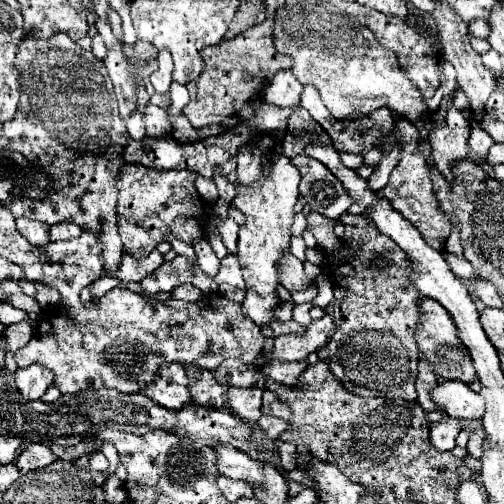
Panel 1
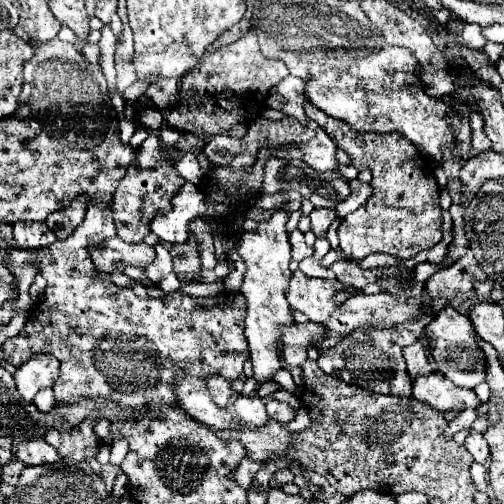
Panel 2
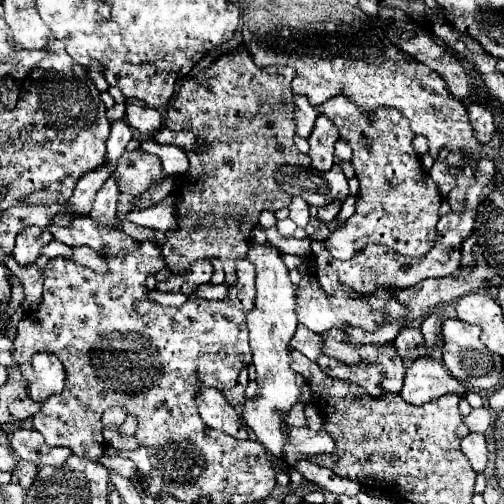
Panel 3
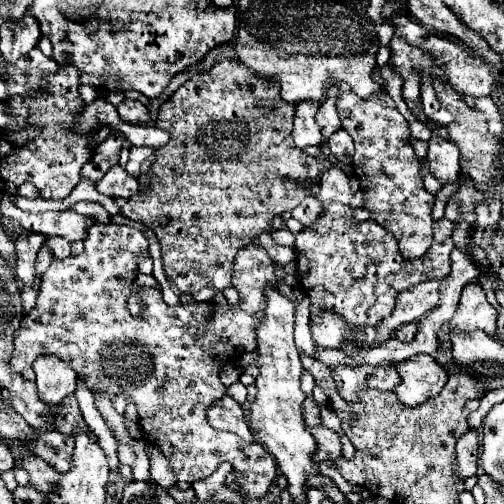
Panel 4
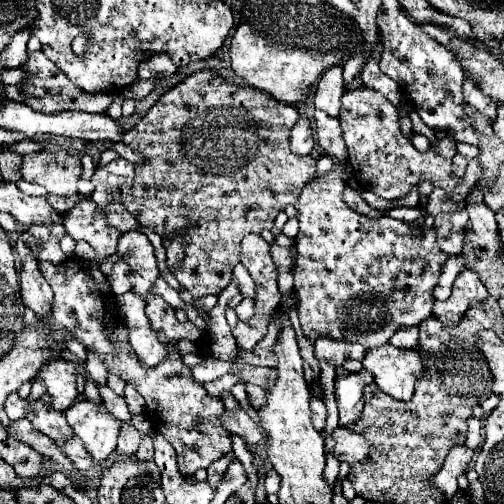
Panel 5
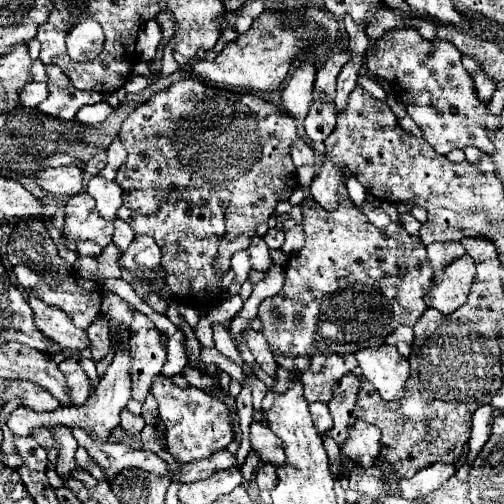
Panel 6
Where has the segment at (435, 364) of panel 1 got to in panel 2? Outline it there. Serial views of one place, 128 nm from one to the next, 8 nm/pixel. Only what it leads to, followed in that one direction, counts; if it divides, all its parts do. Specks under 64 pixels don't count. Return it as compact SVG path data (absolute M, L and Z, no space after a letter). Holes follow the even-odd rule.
M452 306L442 308L440 312L436 312L432 324L428 324L426 338L430 342L430 354L436 362L436 370L442 372L456 386L474 388L474 386L478 386L480 382L486 380L484 352L480 352L480 346L474 340L474 326L472 326L468 316L460 314Z

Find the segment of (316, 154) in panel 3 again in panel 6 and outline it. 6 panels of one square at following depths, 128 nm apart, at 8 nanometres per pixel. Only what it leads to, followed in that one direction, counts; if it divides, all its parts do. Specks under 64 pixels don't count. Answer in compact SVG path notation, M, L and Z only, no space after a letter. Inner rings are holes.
M338 52L334 54L316 74L316 82L314 82L314 98L316 100L324 100L322 96L326 96L326 100L330 104L334 104L334 96L336 96L336 76L342 70L342 66L348 60L348 52Z

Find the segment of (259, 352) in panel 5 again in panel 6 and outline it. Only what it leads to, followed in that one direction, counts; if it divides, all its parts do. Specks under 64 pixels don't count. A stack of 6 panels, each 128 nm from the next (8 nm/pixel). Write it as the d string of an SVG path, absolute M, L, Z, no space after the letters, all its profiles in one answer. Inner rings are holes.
M340 184L338 196L340 196L340 204L338 204L338 208L336 208L334 212L324 210L312 196L306 196L306 198L300 202L302 216L304 216L302 226L304 226L306 244L304 244L304 248L302 248L300 252L296 252L296 254L288 260L288 264L286 264L286 284L284 284L282 292L276 294L274 298L266 298L266 300L260 304L260 308L258 308L258 318L260 318L260 322L262 322L262 334L264 334L264 338L268 340L272 352L278 352L278 354L284 354L284 356L286 356L286 354L290 354L290 356L314 356L316 352L354 354L354 352L358 352L358 350L362 350L362 348L368 348L368 346L380 346L382 340L384 340L396 326L402 326L402 324L404 324L404 326L414 326L414 324L420 320L420 316L424 314L424 310L428 308L426 302L424 302L424 296L426 296L426 294L430 292L430 288L432 288L432 266L430 266L430 262L428 262L426 246L422 244L420 236L418 236L418 234L414 234L414 236L408 234L402 224L394 224L394 222L390 222L388 228L376 228L374 224L370 224L370 220L352 204L352 200L350 200L350 196L348 196L348 190L346 190L346 184ZM348 294L350 294L350 302L348 302L348 304L346 304L346 300L344 300L342 304L336 302L336 296L346 296L346 298L348 298ZM330 324L334 324L334 326L338 328L338 338L328 338L328 336L332 334L332 332L328 332L328 326L330 326Z

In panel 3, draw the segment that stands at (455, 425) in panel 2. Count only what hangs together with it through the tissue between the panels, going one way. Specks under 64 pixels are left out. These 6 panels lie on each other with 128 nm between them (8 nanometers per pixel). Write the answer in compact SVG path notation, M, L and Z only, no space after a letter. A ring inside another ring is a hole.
M488 406L474 408L468 416L464 416L462 422L468 426L470 432L487 433L492 426L492 412Z

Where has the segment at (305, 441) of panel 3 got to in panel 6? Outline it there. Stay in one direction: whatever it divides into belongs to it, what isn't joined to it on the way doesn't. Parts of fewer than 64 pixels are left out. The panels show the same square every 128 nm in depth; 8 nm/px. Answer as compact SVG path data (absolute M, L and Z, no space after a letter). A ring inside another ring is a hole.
M358 420L348 434L348 440L340 444L340 450L350 462L370 468L380 454L380 438L381 431L377 426Z

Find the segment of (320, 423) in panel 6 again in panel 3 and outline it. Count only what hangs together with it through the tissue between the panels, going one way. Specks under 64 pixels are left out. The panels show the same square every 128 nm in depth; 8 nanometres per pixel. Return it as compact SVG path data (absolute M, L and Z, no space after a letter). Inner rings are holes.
M294 404L292 410L284 416L284 422L286 422L288 426L304 426L304 424L306 424L304 404Z

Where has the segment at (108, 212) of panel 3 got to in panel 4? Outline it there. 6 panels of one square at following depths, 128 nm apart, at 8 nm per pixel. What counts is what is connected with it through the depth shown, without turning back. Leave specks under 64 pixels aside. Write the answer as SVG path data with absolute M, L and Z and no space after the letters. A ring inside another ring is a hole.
M116 166L106 172L100 184L96 184L96 190L110 198L130 198L138 192L138 180L130 176L122 166Z

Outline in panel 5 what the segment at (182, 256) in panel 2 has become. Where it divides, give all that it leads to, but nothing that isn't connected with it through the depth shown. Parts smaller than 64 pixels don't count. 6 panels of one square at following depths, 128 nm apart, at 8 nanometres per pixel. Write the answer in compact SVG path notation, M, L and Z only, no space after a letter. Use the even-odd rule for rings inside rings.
M200 70L200 72L194 72L192 76L188 76L186 80L182 80L178 86L174 86L166 94L162 94L160 100L148 110L148 114L136 124L136 128L132 128L124 134L124 144L128 144L132 150L140 152L146 162L144 162L144 166L136 168L136 178L134 178L132 190L122 192L122 204L142 226L152 228L160 236L170 238L170 236L178 234L180 230L186 232L188 244L184 248L184 260L180 264L176 264L176 268L172 268L172 274L180 282L180 286L184 290L188 290L194 298L202 298L208 294L220 294L232 282L232 268L240 262L240 240L250 232L260 234L262 230L272 230L274 218L278 216L278 212L282 212L290 204L296 204L302 188L316 178L316 160L312 156L298 156L290 150L290 134L284 130L290 130L296 124L296 120L298 120L298 110L288 108L286 104L280 104L268 92L260 92L260 90L248 88L248 86L240 88L240 86L234 86L232 82L224 80L222 76L218 76L212 70Z

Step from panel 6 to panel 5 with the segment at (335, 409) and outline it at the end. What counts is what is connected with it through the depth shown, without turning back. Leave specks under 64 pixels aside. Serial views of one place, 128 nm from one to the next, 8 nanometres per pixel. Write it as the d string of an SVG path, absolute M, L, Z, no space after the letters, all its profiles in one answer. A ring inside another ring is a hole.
M342 366L336 368L336 402L340 410L340 424L346 426L352 420L356 420L362 414L364 402L362 400L362 390L366 384L368 372L348 372Z

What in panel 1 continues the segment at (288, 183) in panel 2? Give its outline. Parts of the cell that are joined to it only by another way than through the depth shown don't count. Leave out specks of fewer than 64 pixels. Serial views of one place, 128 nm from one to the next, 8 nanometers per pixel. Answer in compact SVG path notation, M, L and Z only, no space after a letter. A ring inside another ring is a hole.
M296 156L292 158L292 164L296 164L302 174L300 194L308 200L308 206L314 212L336 220L342 212L348 210L350 200L344 192L344 186L324 164L308 156Z

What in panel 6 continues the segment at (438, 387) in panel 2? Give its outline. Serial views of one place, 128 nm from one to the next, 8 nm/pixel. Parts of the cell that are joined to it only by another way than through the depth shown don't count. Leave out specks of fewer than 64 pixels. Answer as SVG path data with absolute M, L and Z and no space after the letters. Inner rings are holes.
M382 344L378 348L364 348L356 352L356 360L364 372L364 378L374 384L382 400L400 400L404 396L410 364L394 346Z

